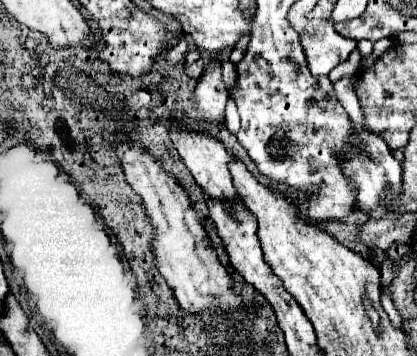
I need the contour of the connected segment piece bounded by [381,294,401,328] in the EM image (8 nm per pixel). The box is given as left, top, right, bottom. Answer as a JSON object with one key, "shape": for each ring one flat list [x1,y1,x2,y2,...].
{"shape":[[381,294,381,304,383,304,385,312,389,314,389,318,391,318,393,326,395,326,395,328,401,328,401,320,399,320,399,314,397,314,397,310,395,310,395,306,393,306,393,302,391,302,391,296,389,296,389,294]]}

